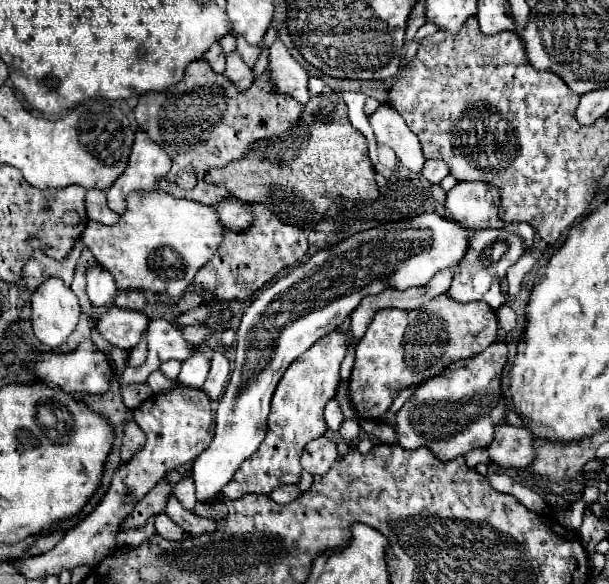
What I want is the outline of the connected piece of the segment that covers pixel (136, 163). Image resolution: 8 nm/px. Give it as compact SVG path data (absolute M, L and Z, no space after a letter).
M138 129L126 171L106 191L110 209L122 215L126 211L126 197L132 191L154 191L156 183L166 177L168 171L170 157L156 143L152 143L144 131Z

